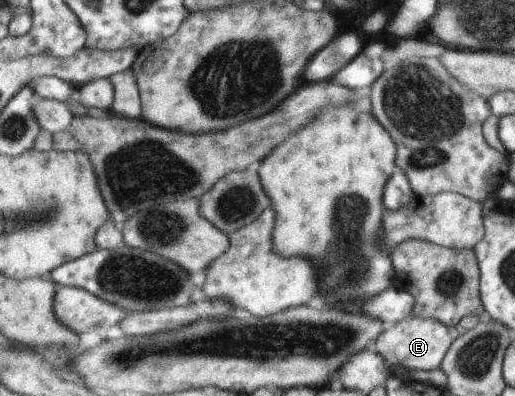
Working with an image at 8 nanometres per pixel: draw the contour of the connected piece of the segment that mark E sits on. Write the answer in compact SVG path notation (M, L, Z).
M409 315L395 324L387 324L384 333L381 333L375 341L375 350L386 360L388 364L409 369L437 370L441 369L445 353L452 338L447 334L445 323L428 316Z

